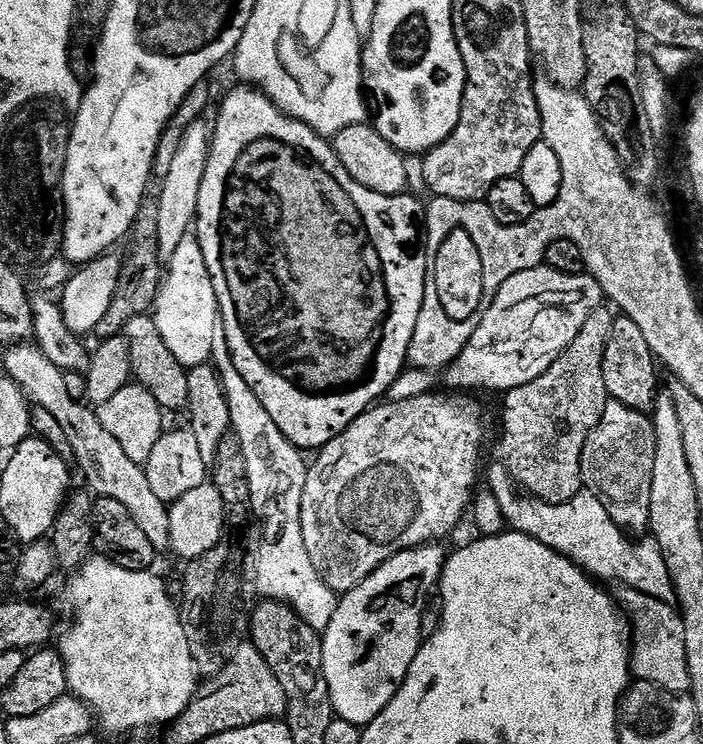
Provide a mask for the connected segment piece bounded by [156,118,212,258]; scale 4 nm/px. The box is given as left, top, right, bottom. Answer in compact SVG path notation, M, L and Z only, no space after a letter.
M207 119L195 120L184 132L180 139L178 150L170 162L170 171L159 185L160 196L156 200L158 206L158 242L160 243L160 255L171 258L174 250L193 231L198 210L198 190L202 190L202 178L206 174L206 162L208 161L208 149L212 142L212 133Z

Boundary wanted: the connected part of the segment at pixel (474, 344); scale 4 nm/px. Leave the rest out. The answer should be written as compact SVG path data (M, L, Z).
M541 266L506 278L496 297L476 320L474 334L470 334L462 354L443 369L444 384L448 387L445 389L485 388L503 394L534 382L534 378L542 378L570 342L578 338L578 330L586 326L586 318L605 300L600 283L587 274L571 276Z

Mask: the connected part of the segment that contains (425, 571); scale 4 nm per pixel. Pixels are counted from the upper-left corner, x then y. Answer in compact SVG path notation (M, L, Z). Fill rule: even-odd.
M435 543L425 544L423 548L411 548L405 552L399 552L394 558L387 560L381 568L374 570L374 574L370 574L358 586L354 586L354 590L345 592L339 597L339 604L334 618L330 620L328 628L322 632L324 642L324 677L326 678L328 697L332 703L333 713L339 719L350 722L351 724L367 726L371 720L378 718L378 714L382 714L382 710L386 710L386 706L392 701L396 691L400 689L400 685L403 684L406 674L410 670L410 666L420 649L422 643L422 637L420 635L420 631L422 630L422 614L428 609L430 597L437 591L440 576L444 573L445 559L446 552L443 552L440 546L437 546Z

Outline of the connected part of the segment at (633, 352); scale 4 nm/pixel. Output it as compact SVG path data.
M617 315L612 321L610 342L606 342L606 354L602 358L602 376L606 378L606 390L609 397L622 406L630 406L635 412L651 413L656 407L656 398L660 380L656 377L658 361L650 350L650 342L642 335L638 322L629 316Z

